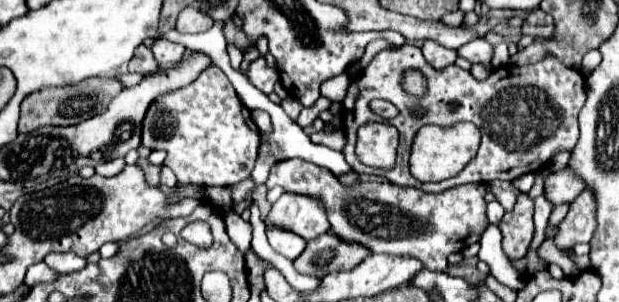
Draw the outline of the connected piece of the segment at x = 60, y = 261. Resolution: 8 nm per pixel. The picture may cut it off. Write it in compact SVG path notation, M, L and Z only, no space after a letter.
M50 253L50 255L46 255L44 261L48 261L50 267L58 267L58 271L64 271L64 273L82 269L86 265L84 259L74 253Z

